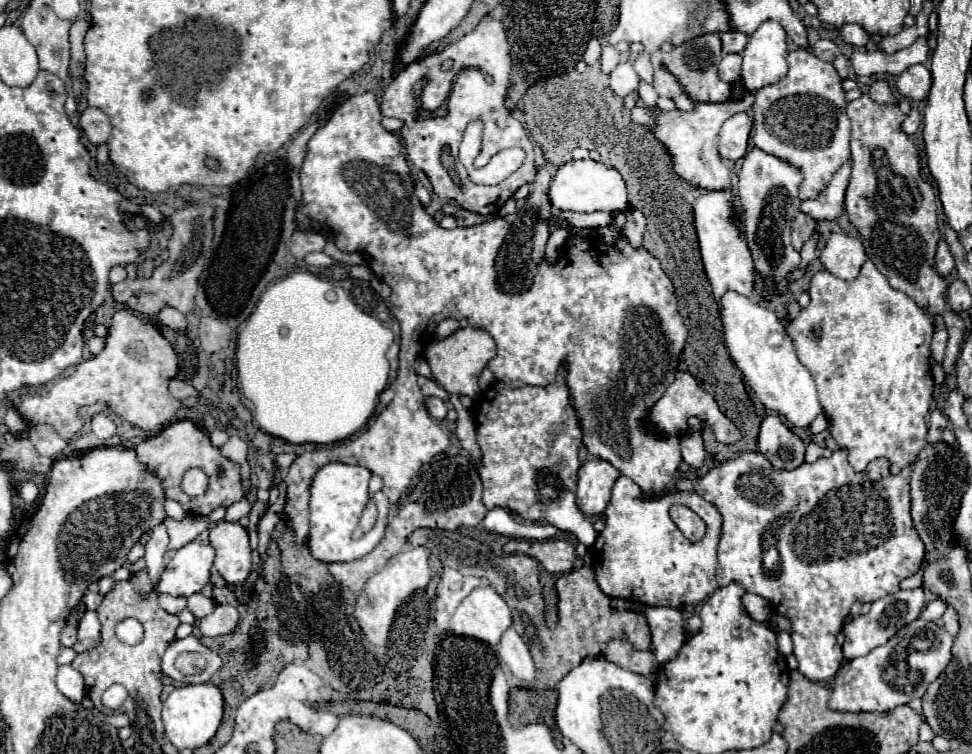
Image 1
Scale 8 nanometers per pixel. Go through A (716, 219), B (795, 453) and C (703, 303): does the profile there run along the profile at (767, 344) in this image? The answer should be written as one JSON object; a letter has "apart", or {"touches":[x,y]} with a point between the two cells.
{"A":{"touches":[734,291]},"B":{"touches":[780,416]},"C":{"touches":[727,349]}}

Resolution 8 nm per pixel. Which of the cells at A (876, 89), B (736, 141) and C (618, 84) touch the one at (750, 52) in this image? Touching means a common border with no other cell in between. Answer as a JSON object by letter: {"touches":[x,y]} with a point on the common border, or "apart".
{"A":"apart","B":"apart","C":"apart"}

